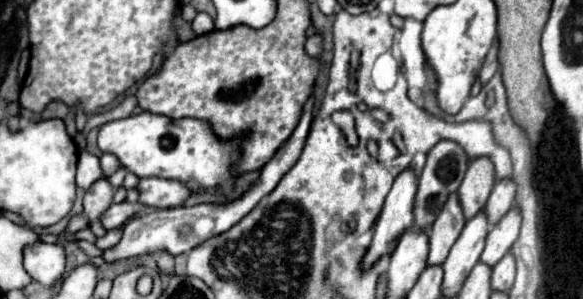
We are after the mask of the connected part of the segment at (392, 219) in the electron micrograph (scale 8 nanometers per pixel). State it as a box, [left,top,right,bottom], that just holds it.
[363,169,417,271]

